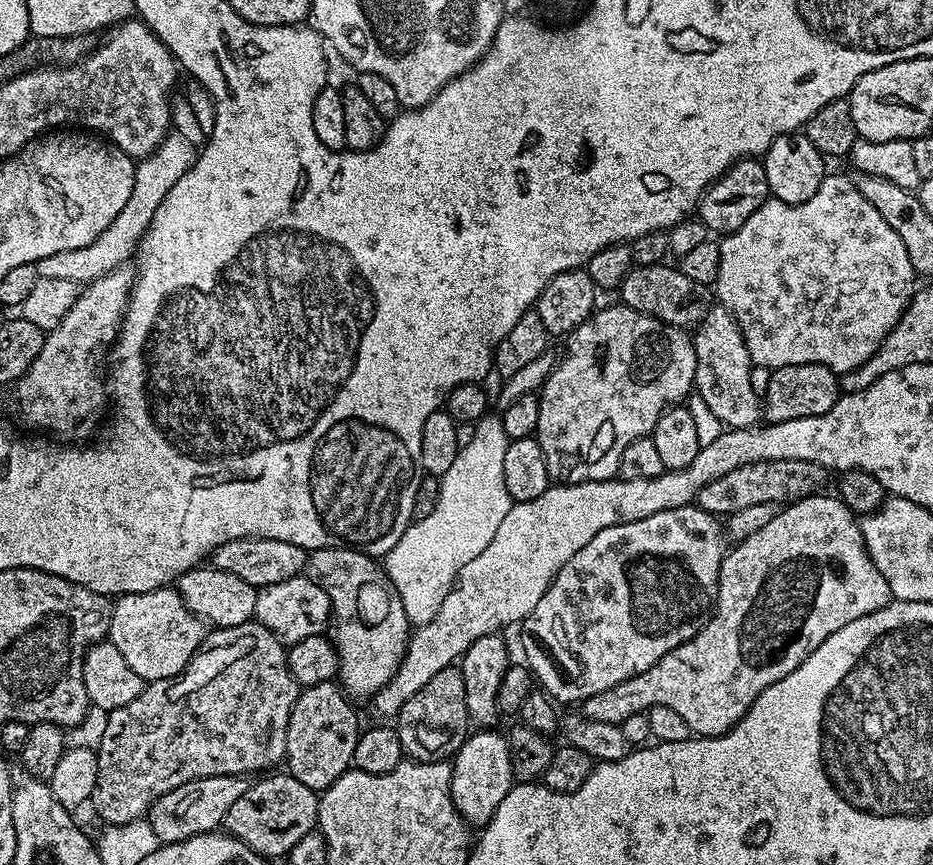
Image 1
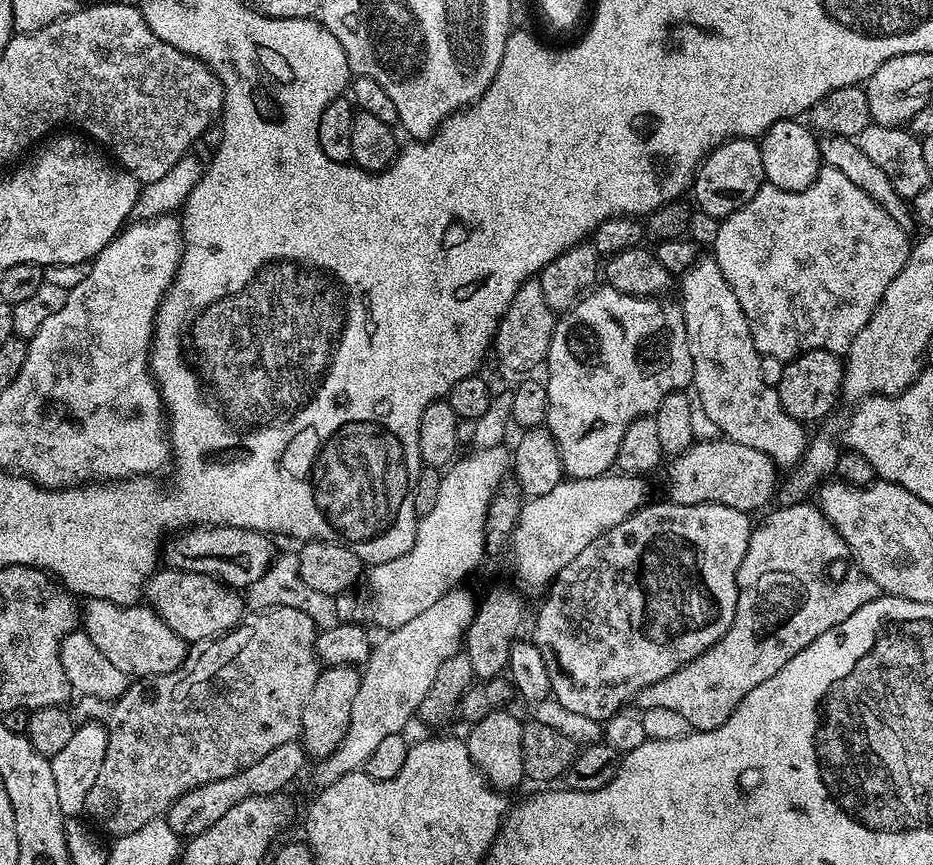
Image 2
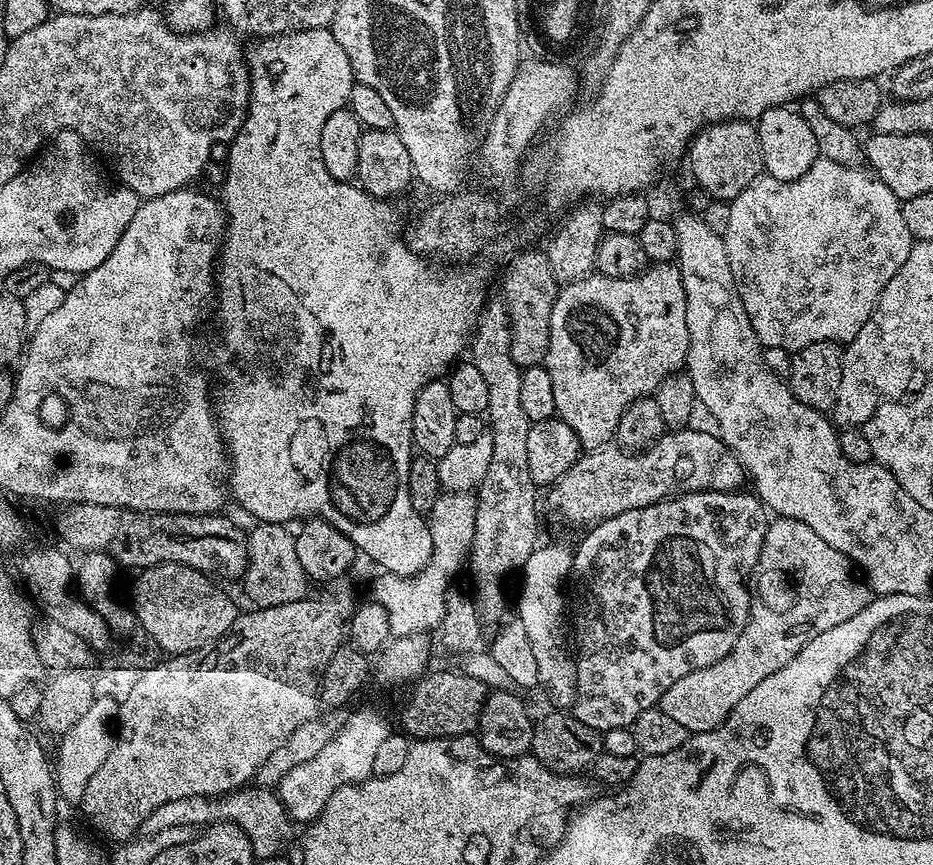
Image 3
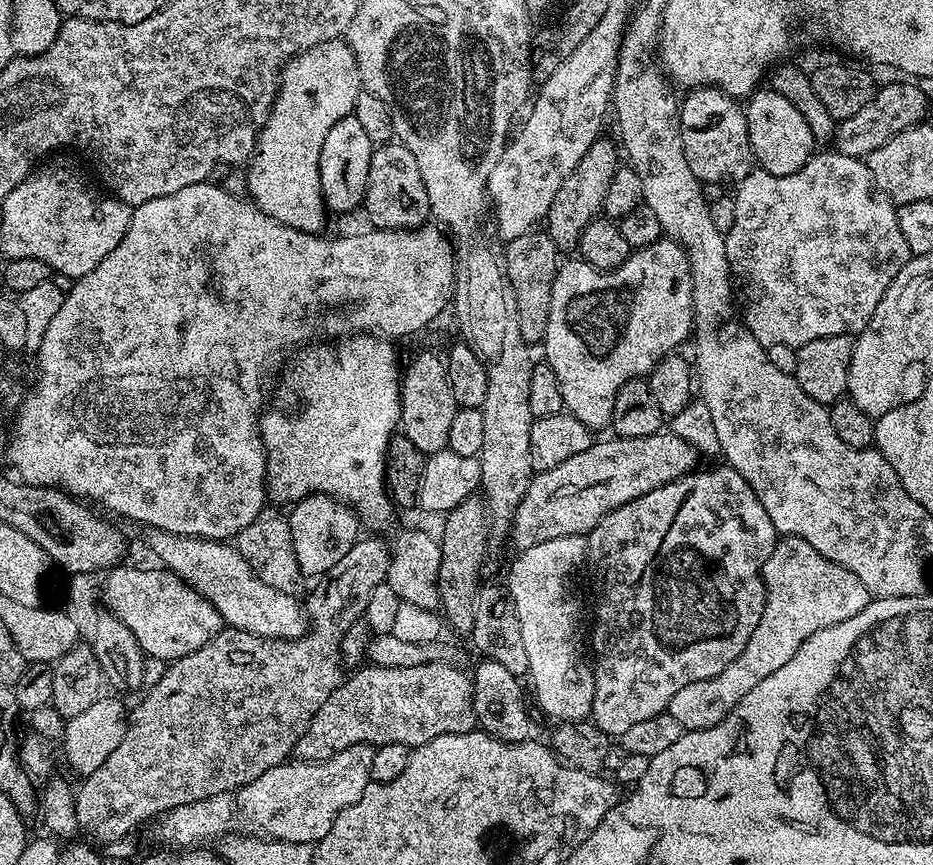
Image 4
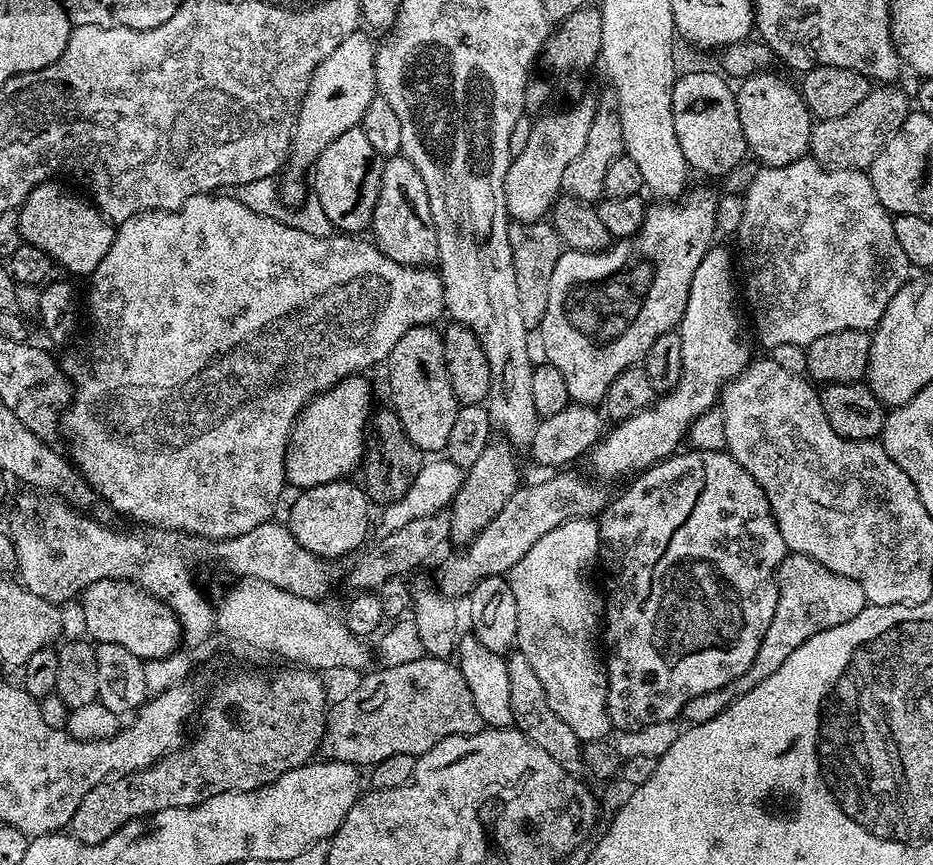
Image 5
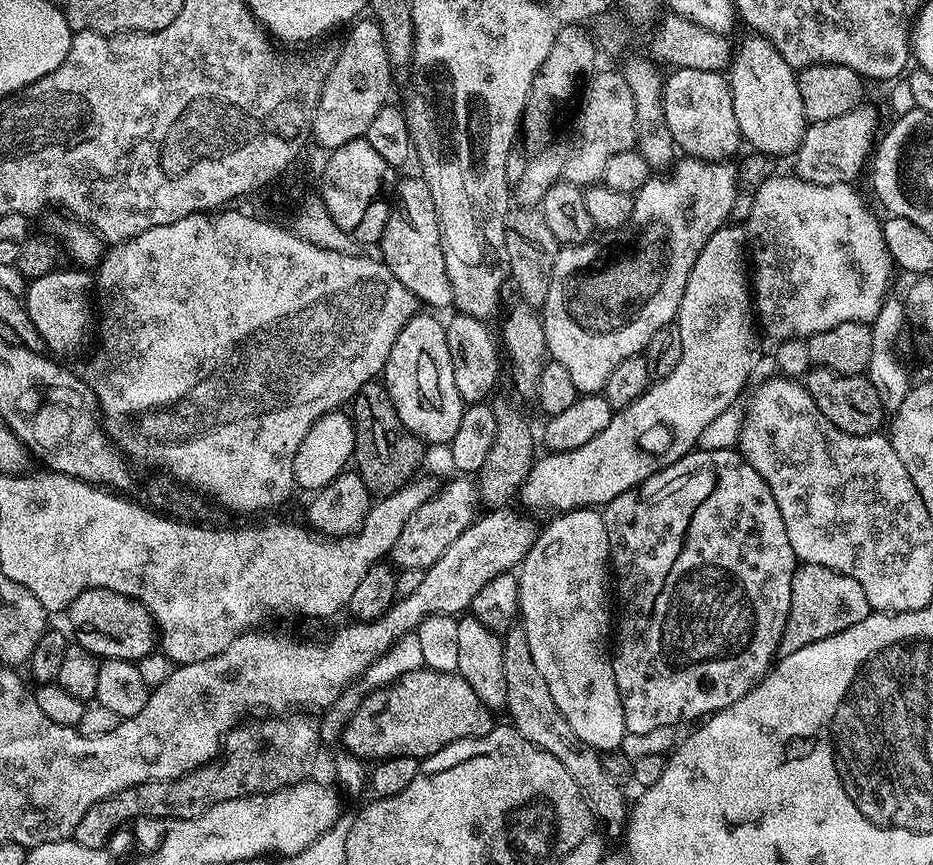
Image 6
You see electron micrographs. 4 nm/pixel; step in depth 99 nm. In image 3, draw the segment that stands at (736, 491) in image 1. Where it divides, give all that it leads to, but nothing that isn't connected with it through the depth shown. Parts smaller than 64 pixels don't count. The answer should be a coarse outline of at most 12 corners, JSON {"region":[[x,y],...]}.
{"region":[[665,431],[642,452],[585,451],[548,508],[591,526],[687,492],[734,492],[714,434]]}

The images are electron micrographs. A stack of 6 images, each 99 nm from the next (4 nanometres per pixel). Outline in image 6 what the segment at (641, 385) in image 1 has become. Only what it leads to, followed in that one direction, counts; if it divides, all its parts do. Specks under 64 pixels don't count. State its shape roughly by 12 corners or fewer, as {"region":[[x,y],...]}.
{"region":[[680,158],[554,258],[549,357],[577,393],[675,321],[737,165]]}

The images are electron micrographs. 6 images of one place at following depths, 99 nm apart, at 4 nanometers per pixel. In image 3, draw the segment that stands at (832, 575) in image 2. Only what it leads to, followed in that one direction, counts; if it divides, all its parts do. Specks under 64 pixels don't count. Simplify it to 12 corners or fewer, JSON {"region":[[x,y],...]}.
{"region":[[769,519],[734,650],[658,705],[709,732],[874,593],[806,522]]}

